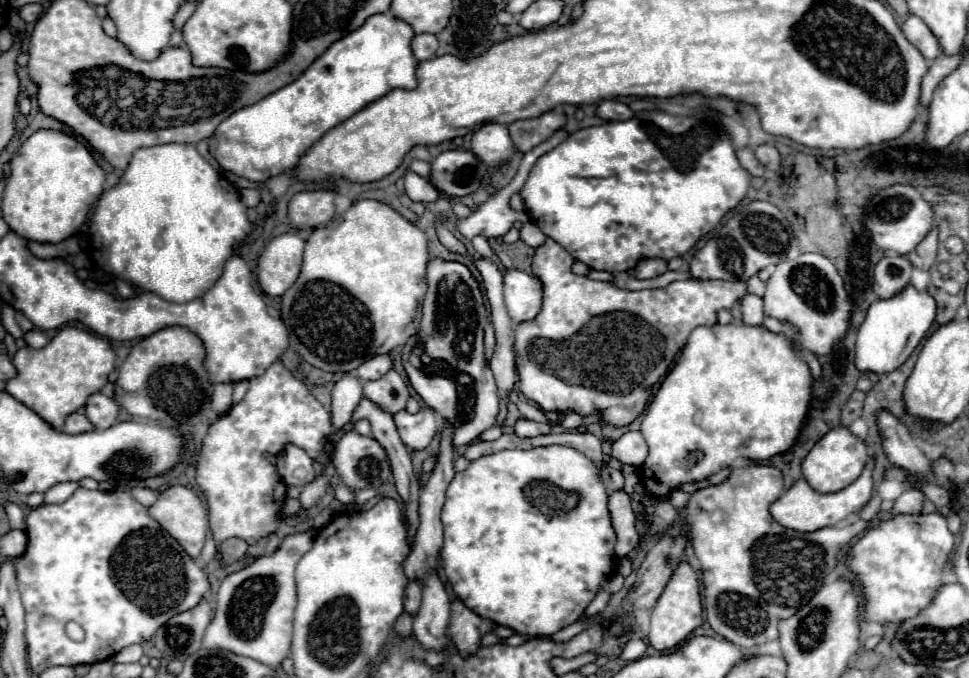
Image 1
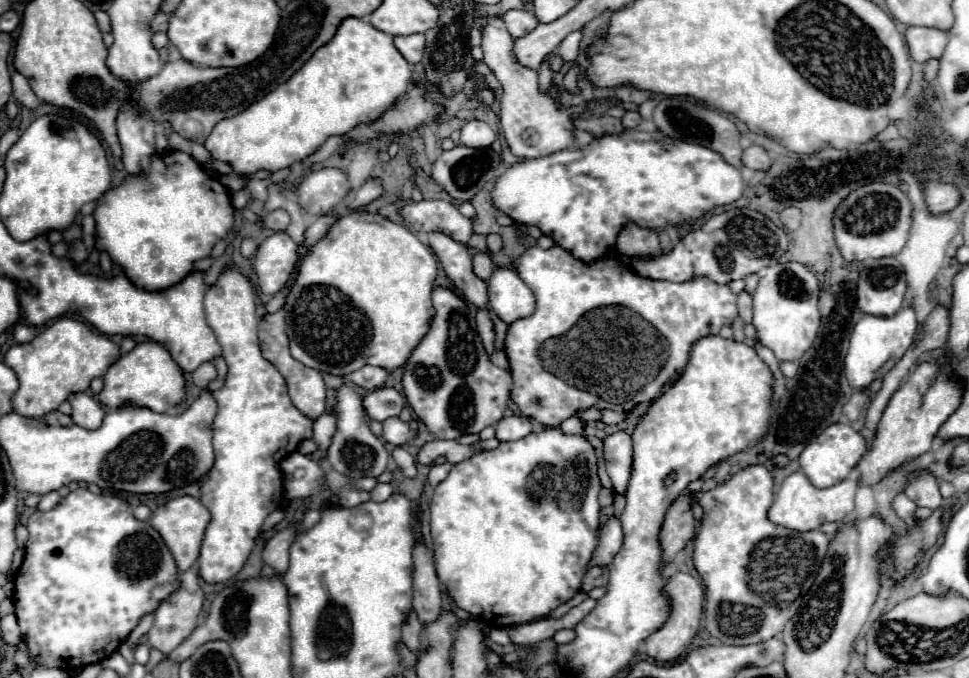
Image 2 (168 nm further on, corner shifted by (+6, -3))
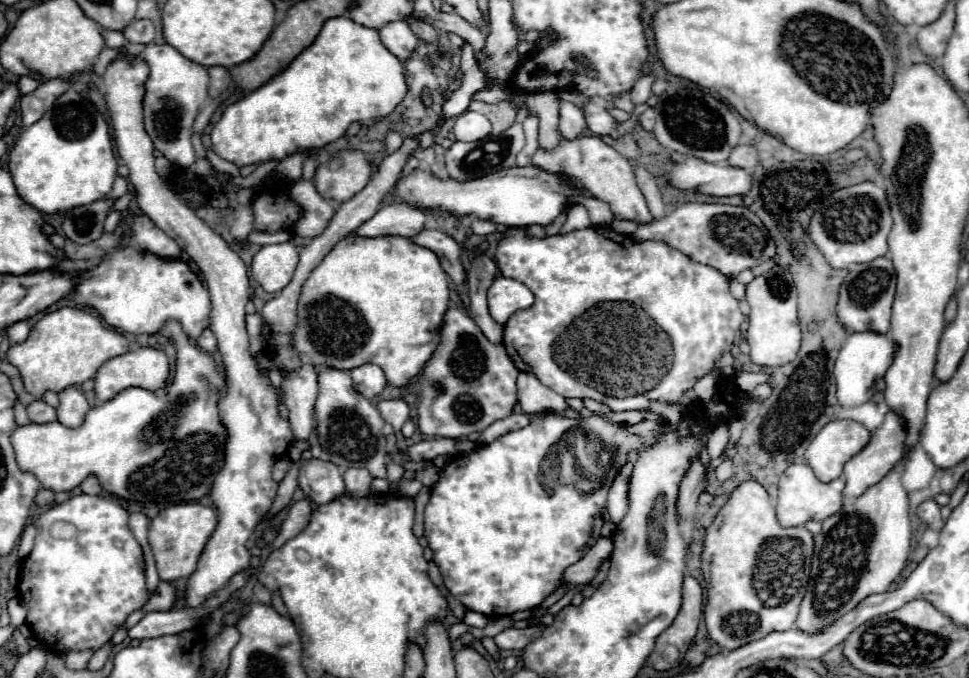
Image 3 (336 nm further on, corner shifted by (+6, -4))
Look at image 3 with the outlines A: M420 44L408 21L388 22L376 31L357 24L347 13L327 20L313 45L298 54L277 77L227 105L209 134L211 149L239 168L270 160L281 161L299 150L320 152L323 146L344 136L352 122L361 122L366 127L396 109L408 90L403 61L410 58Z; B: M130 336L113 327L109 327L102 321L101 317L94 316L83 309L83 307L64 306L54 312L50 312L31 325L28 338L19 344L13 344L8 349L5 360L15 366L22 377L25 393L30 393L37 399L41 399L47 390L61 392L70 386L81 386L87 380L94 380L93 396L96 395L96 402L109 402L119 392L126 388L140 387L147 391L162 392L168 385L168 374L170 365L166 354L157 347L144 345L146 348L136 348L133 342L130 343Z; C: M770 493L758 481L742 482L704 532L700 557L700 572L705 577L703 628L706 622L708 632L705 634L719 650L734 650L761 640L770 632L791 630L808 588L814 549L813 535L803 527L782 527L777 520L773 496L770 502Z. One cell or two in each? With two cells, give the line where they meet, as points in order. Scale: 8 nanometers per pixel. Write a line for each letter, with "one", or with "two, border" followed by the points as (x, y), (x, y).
A: two, border (378, 31), (381, 43), (402, 61)
B: two, border (133, 345), (128, 351), (110, 357), (97, 370), (93, 379)
C: one

